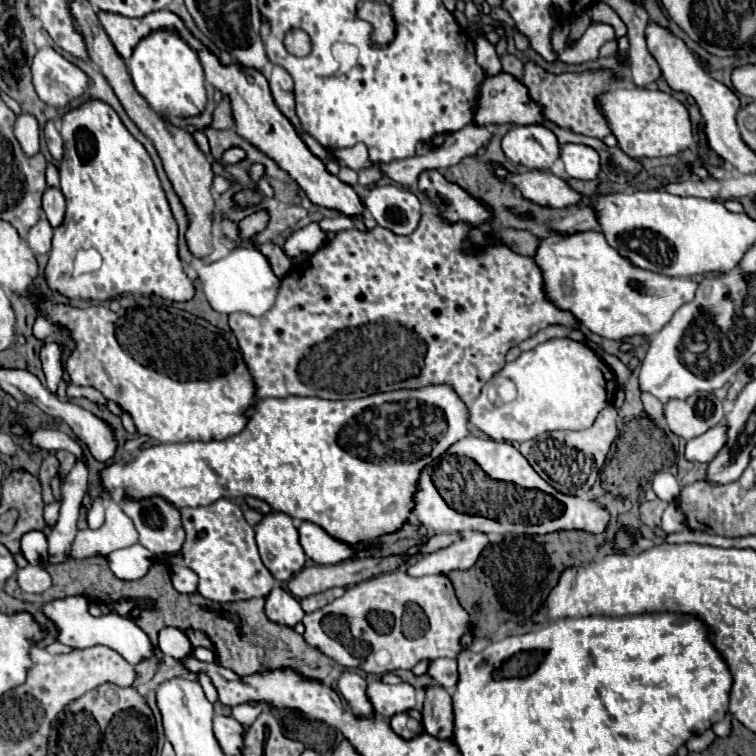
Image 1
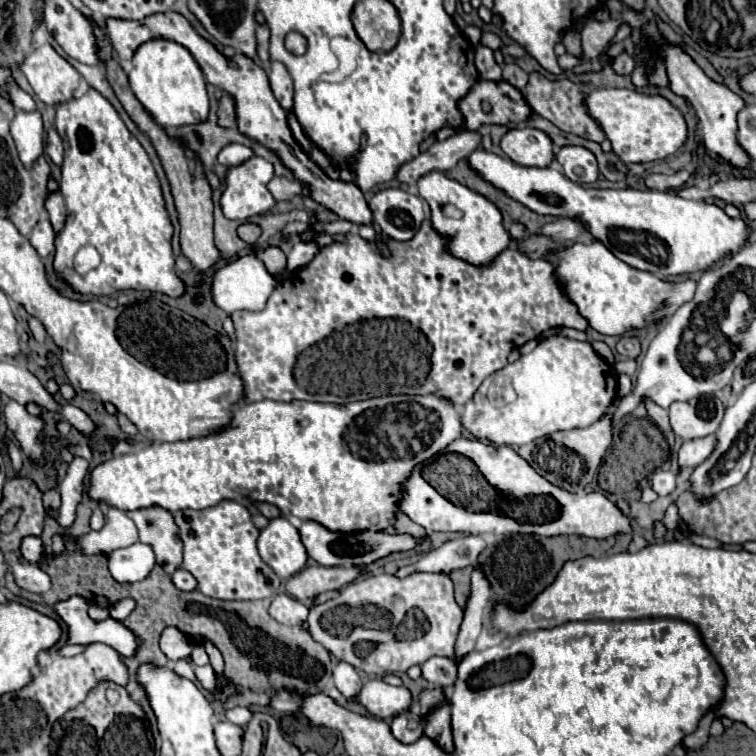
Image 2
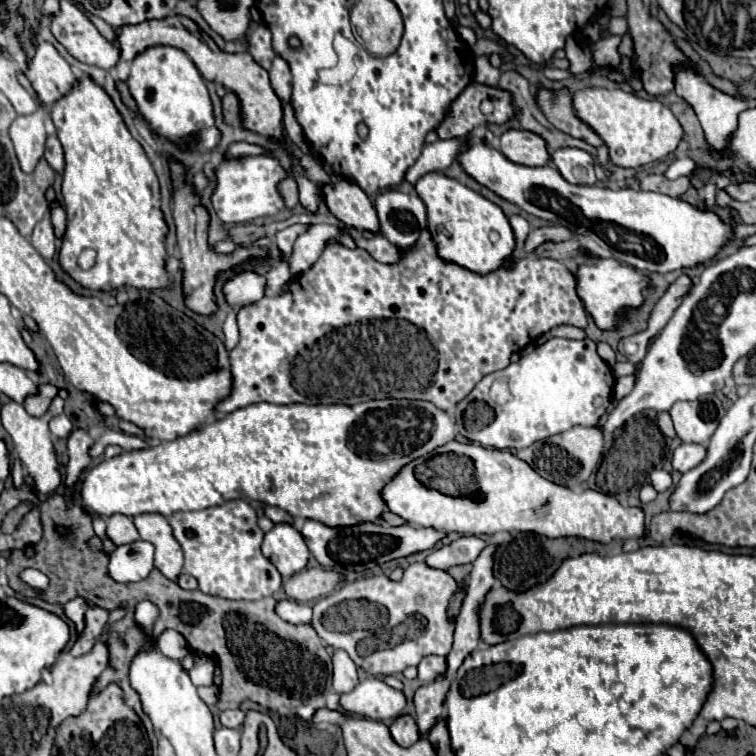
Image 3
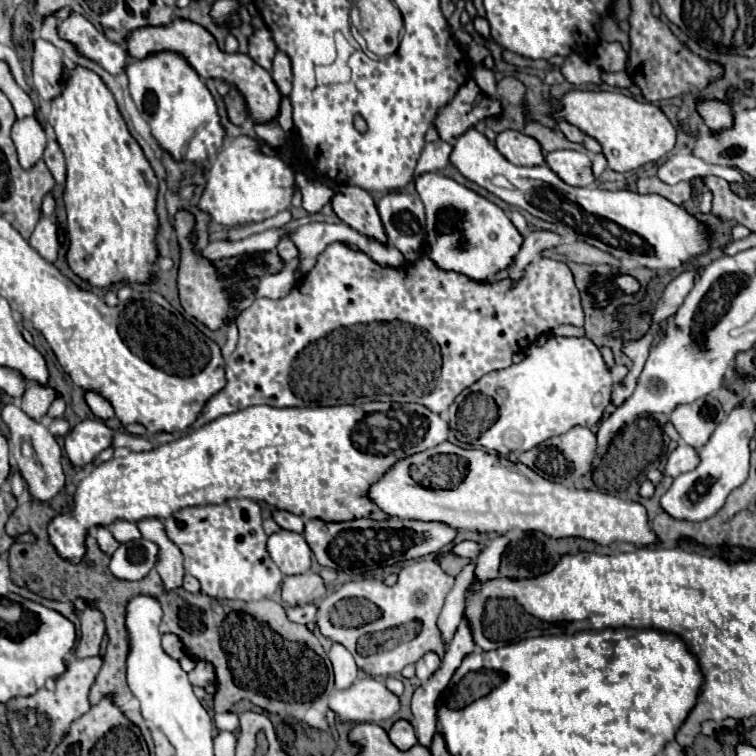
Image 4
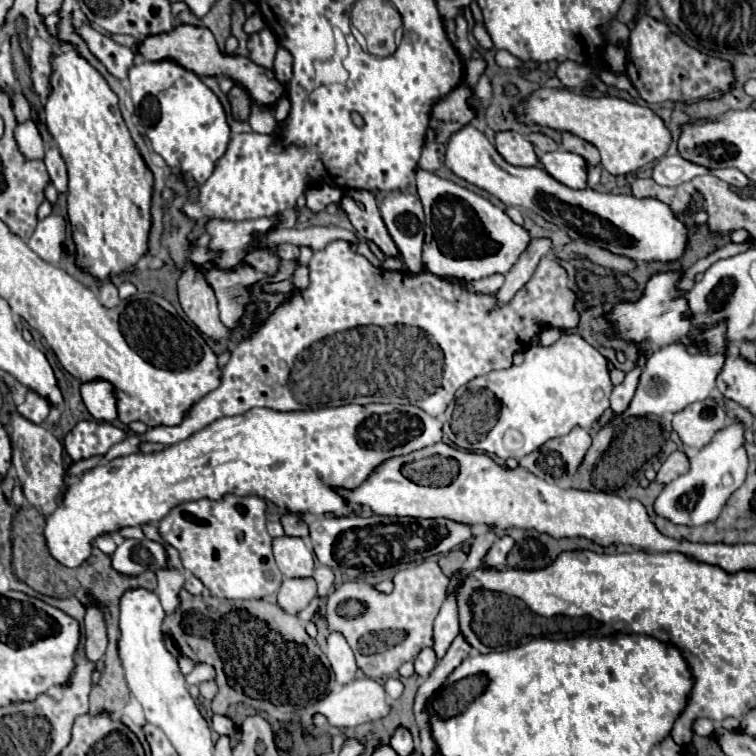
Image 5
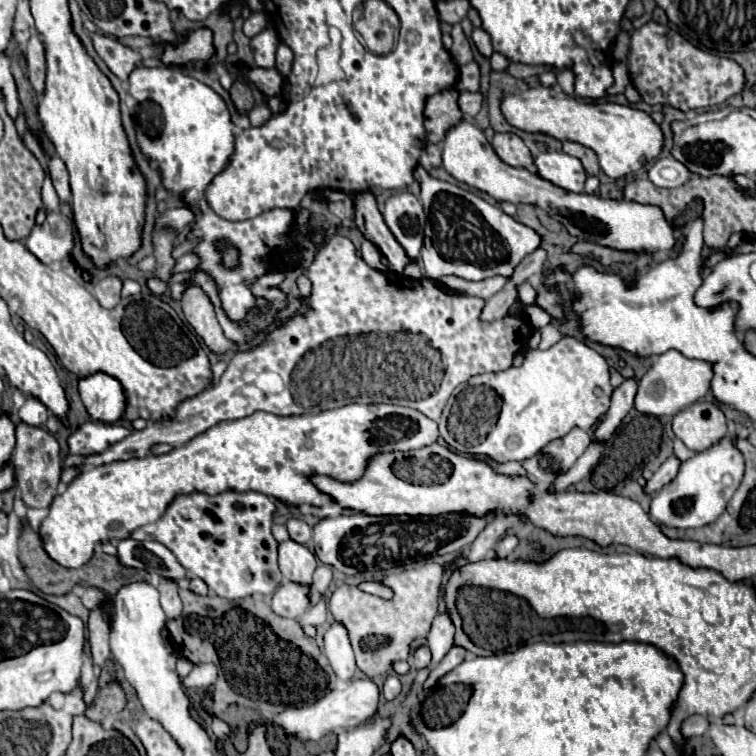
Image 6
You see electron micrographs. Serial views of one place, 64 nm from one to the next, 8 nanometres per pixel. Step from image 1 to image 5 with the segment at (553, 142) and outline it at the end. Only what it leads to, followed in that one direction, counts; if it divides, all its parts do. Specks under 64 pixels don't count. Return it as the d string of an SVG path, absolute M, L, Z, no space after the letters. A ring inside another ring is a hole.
M498 132L496 134L496 150L500 156L514 166L538 166L540 160L534 152L534 144L528 142L518 132Z

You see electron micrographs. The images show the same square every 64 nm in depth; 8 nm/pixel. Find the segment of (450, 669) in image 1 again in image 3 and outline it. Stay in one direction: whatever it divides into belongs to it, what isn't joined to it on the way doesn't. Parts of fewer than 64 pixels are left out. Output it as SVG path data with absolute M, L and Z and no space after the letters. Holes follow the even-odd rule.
M426 656L417 666L418 678L426 684L434 682L438 676L446 674L446 658L442 656Z

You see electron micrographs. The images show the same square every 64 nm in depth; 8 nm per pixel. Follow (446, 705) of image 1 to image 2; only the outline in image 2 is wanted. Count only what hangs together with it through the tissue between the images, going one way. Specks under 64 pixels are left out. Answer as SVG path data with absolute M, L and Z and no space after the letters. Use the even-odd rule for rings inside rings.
M444 702L442 706L432 708L432 710L424 716L424 734L426 734L428 738L432 738L434 742L438 742L444 750L454 752L448 702Z

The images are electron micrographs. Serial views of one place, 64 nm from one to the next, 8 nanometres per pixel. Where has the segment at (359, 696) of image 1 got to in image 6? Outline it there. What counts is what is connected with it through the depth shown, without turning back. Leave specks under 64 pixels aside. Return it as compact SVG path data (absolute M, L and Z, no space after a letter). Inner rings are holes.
M338 622L332 624L332 628L324 634L324 652L330 660L332 670L340 680L352 680L356 672L356 662L354 662L354 652L348 640L348 632L344 626Z

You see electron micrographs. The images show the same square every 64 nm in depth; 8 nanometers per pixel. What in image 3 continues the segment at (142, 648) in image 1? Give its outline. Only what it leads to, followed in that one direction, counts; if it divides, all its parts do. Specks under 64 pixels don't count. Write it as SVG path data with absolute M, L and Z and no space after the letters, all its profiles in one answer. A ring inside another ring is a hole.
M74 598L74 600L66 602L62 608L64 608L66 618L74 622L76 632L78 632L78 634L82 634L82 630L84 630L84 626L86 626L86 624L84 624L84 612L86 612L88 604L86 604L82 598Z

